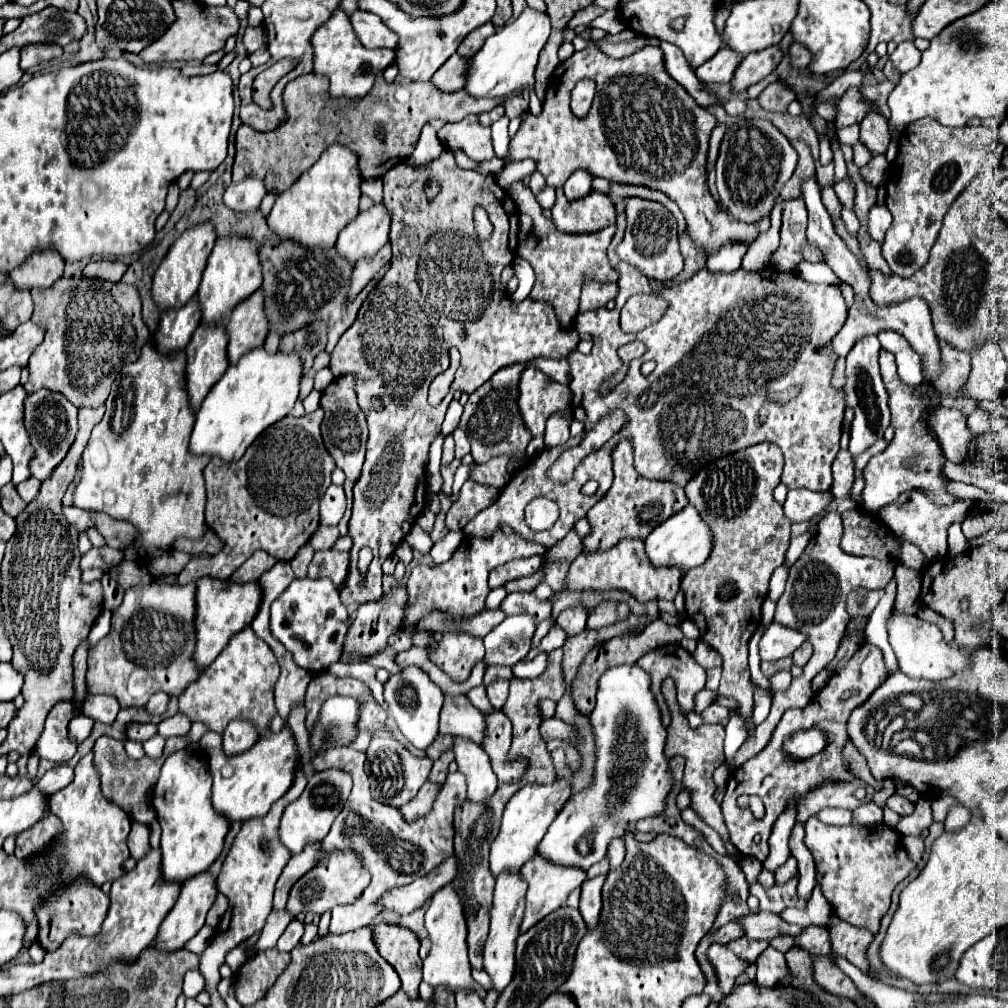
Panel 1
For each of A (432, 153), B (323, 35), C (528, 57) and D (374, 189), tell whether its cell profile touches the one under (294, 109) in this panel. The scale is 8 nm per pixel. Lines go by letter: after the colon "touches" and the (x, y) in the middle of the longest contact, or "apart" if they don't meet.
A: touches (416, 141)
B: touches (344, 96)
C: touches (479, 98)
D: touches (371, 178)

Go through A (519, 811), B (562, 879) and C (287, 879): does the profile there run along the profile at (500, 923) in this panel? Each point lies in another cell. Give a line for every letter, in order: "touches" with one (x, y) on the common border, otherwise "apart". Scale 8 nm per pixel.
A: touches (507, 872)
B: touches (524, 903)
C: apart

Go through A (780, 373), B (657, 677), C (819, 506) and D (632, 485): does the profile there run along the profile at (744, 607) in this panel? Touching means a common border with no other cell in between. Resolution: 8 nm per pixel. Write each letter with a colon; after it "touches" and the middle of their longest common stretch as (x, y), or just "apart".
A: touches (745, 448)
B: touches (694, 698)
C: touches (786, 515)
D: touches (685, 495)

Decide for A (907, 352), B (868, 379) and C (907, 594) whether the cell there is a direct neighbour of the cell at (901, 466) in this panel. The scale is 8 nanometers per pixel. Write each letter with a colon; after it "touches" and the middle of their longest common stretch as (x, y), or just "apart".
A: touches (897, 368)
B: touches (884, 386)
C: apart

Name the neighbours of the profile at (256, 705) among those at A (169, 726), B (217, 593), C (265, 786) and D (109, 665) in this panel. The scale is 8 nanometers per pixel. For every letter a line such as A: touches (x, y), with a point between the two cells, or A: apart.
A: touches (186, 716)
B: touches (225, 646)
C: touches (215, 732)
D: touches (189, 684)

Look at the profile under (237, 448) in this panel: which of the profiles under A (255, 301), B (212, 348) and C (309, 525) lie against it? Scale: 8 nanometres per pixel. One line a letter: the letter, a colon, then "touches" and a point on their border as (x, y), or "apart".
A: touches (245, 354)
B: touches (212, 386)
C: touches (250, 445)

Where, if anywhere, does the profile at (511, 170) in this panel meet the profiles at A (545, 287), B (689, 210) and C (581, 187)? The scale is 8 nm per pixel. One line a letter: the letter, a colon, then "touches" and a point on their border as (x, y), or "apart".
A: touches (513, 182)
B: touches (524, 159)
C: apart

